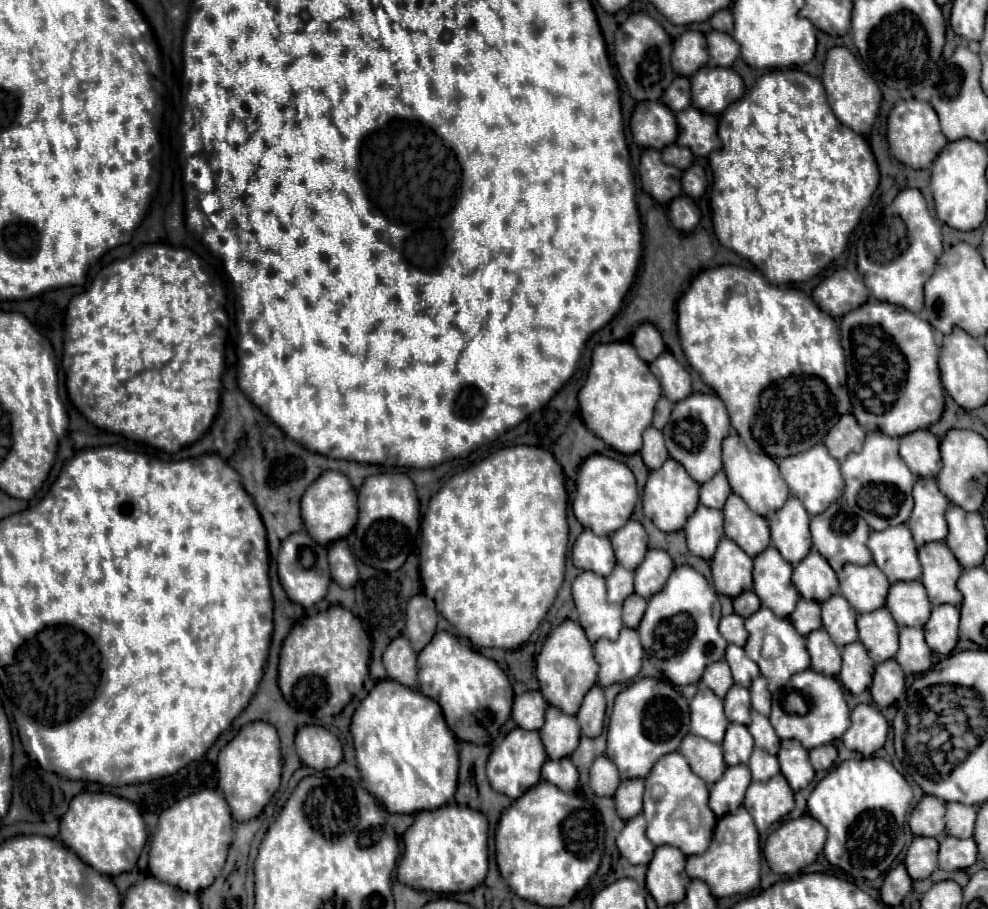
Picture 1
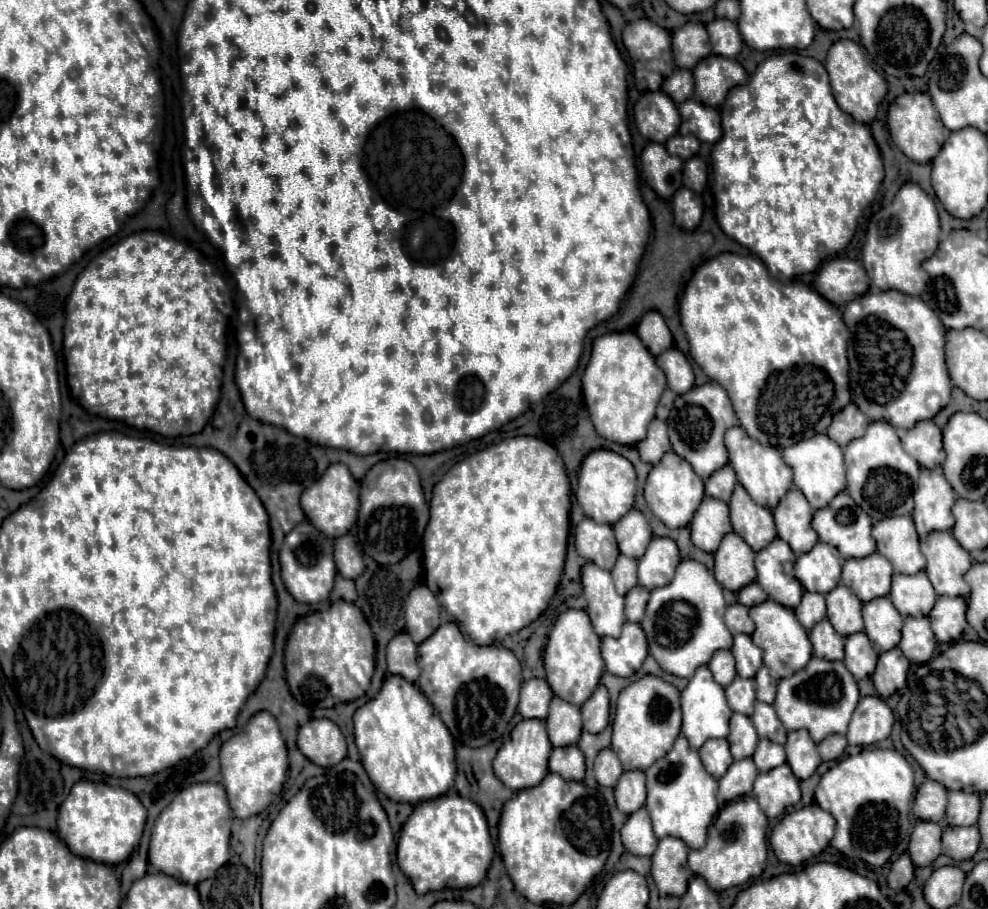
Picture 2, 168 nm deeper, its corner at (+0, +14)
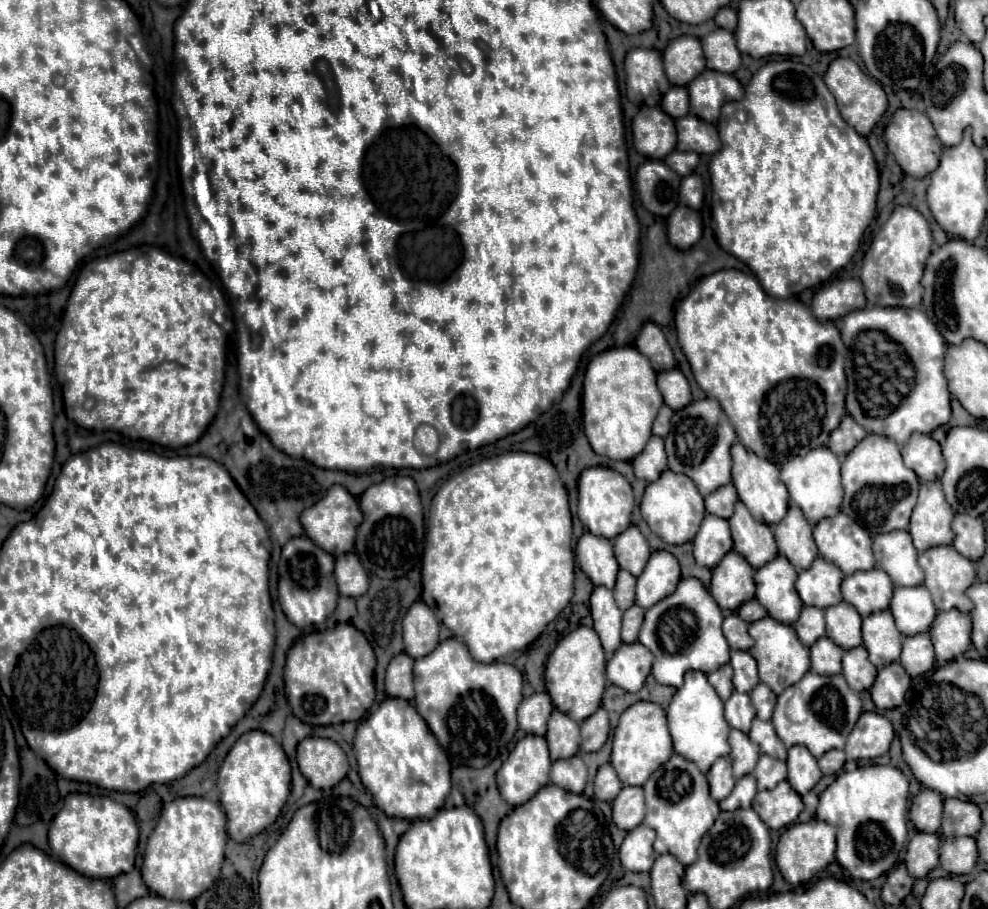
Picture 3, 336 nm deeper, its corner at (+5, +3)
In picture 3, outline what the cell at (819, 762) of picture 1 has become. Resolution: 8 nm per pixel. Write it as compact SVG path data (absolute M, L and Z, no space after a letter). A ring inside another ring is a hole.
M829 750L823 758L819 758L819 768L823 774L837 774L843 770L845 752L843 750Z

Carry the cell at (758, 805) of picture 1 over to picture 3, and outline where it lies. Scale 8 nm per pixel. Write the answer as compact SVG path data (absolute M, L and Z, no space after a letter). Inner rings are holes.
M783 780L773 790L757 792L753 810L771 830L779 830L797 820L803 810L803 802L801 796Z

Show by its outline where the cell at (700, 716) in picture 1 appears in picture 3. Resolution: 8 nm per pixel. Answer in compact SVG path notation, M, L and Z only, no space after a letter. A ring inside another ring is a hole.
M687 672L683 686L675 692L667 708L667 722L675 752L685 760L695 762L701 772L707 772L717 758L723 758L731 752L727 744L731 726L723 716L723 702L719 700L715 688L711 688L711 684L707 682L707 676L703 672Z

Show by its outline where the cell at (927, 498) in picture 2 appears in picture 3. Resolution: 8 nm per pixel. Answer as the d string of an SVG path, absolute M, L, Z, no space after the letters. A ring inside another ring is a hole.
M939 480L923 482L919 490L919 502L913 508L909 526L909 534L913 536L917 552L951 544L951 540L955 538L955 534L951 532L953 514L953 508L947 504L943 490L939 488Z

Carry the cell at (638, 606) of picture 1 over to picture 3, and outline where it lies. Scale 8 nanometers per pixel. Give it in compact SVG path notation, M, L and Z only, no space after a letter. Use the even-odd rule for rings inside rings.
M633 604L625 614L623 614L623 642L625 644L633 644L637 642L637 634L639 634L639 628L643 624L643 616L645 616L645 610L637 604Z

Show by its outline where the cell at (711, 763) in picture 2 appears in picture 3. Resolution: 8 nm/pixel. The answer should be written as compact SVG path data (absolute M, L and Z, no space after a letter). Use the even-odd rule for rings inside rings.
M719 758L713 768L707 772L707 780L711 786L711 796L715 802L725 800L731 794L731 788L735 786L735 776L731 772L729 758Z

